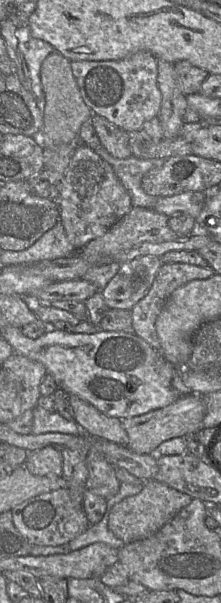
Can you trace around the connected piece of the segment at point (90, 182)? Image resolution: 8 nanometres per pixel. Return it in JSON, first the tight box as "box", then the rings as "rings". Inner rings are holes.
{"box":[57,144,132,251],"rings":[[[79,144],[70,159],[57,201],[60,221],[76,251],[104,235],[132,208],[130,195],[112,166],[85,144]]]}

